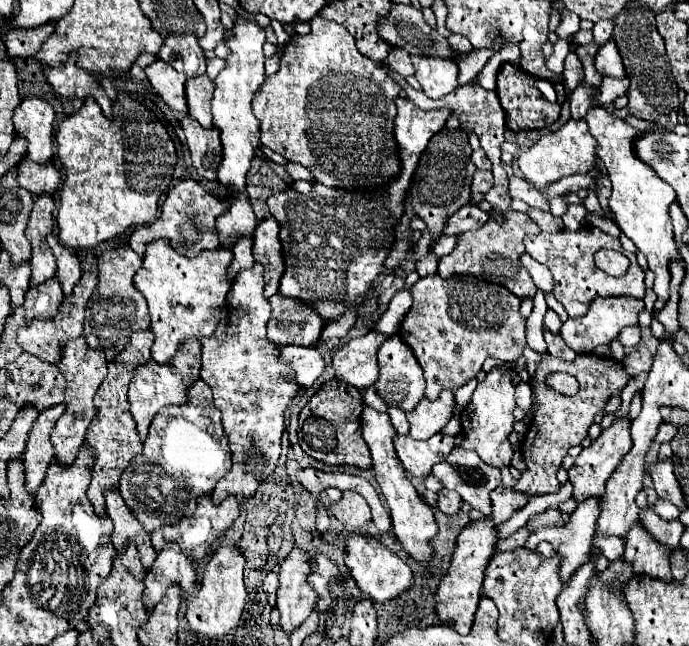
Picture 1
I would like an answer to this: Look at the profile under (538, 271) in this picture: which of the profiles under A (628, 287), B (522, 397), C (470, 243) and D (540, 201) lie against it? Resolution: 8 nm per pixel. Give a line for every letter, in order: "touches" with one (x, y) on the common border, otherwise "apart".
A: touches (545, 266)
B: apart
C: touches (528, 271)
D: apart

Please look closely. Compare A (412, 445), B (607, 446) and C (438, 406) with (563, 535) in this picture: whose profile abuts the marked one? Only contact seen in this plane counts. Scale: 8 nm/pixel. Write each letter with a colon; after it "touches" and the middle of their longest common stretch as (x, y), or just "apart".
A: apart
B: touches (588, 498)
C: apart

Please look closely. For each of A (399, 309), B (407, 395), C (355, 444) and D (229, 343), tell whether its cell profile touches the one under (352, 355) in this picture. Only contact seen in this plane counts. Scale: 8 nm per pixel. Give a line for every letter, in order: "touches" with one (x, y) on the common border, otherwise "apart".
A: touches (379, 334)
B: touches (377, 361)
C: touches (350, 383)
D: apart

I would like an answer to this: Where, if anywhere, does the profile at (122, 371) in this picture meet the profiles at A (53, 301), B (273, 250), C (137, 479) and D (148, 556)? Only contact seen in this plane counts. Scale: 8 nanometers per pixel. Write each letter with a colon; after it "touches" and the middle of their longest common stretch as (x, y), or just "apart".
A: apart
B: apart
C: touches (129, 463)
D: touches (104, 497)

